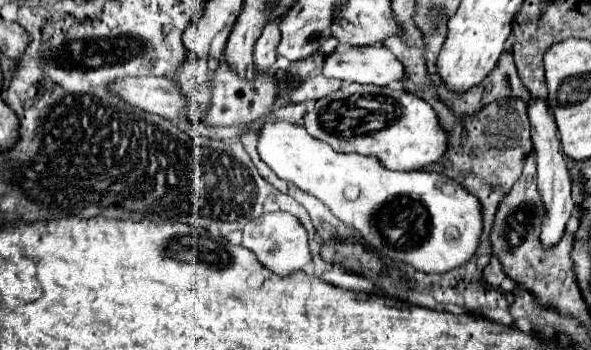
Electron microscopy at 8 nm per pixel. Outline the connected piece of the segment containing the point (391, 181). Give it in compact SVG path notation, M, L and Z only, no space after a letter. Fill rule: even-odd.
M267 121L257 135L259 157L279 179L319 197L389 261L407 263L423 273L445 273L475 255L481 233L481 205L449 177L427 171L389 171L377 159L337 153L327 143L313 139L301 125L287 121ZM449 227L459 231L455 241L447 239Z

